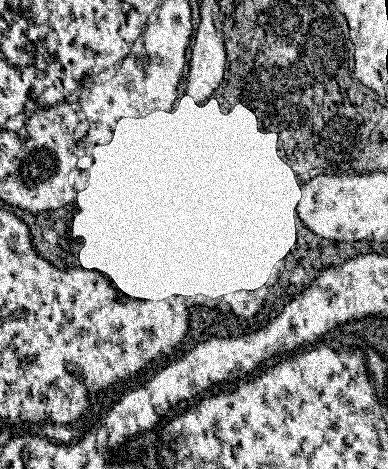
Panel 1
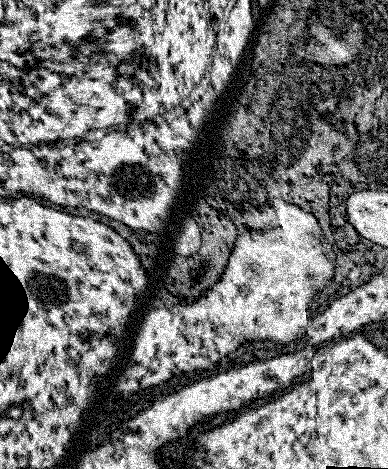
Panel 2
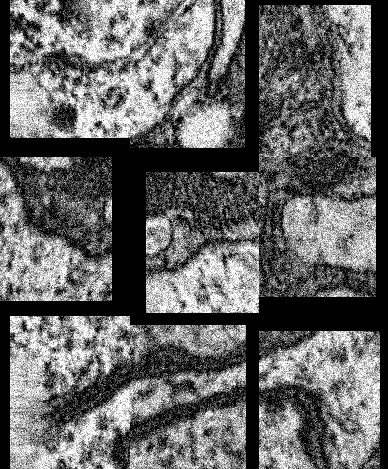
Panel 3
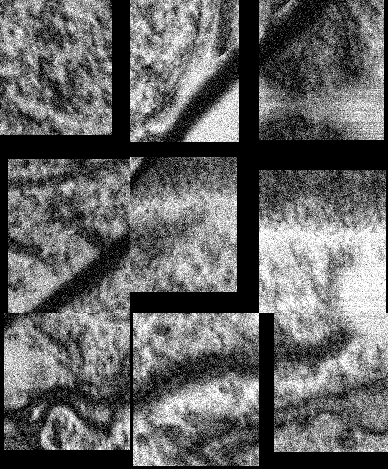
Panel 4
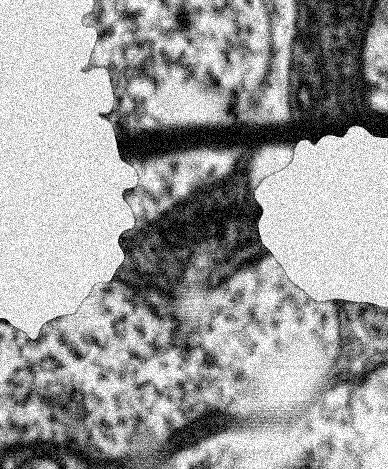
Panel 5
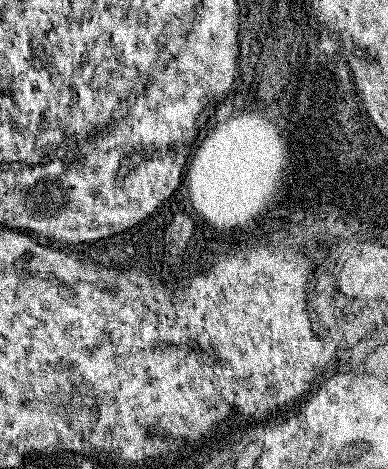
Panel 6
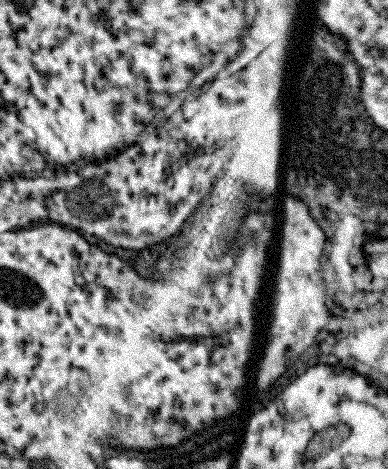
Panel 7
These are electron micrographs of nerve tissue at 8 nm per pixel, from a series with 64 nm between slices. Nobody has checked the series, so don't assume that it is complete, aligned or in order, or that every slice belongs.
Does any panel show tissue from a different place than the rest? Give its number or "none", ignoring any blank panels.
none

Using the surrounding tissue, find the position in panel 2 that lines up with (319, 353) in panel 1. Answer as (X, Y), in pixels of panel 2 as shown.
(354, 338)

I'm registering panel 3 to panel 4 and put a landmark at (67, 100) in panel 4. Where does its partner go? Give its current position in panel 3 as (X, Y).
(75, 15)

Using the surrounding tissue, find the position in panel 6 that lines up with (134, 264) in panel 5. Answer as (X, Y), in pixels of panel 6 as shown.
(113, 258)

